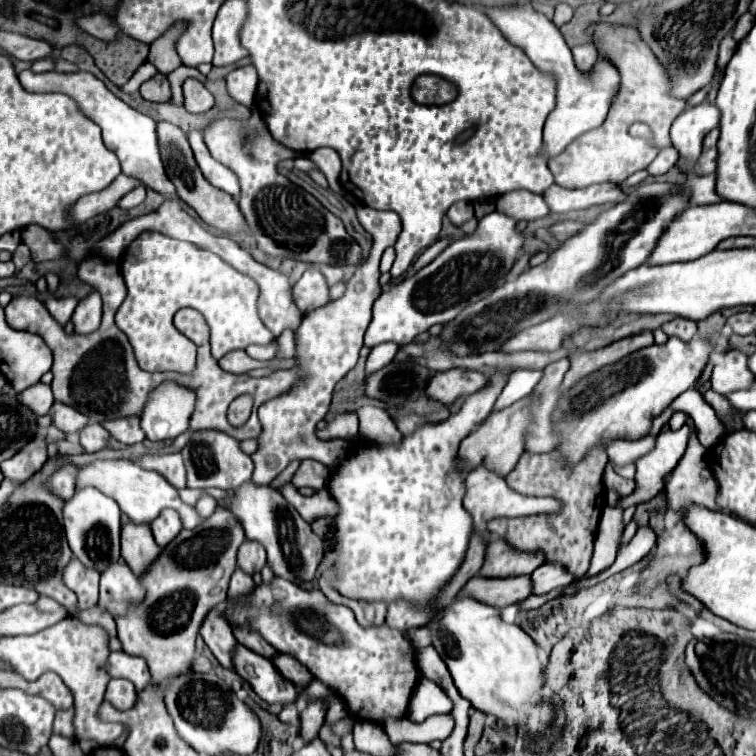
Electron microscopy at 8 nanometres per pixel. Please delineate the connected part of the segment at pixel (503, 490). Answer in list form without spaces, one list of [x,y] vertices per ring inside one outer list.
[[[480,465],[472,469],[466,477],[466,497],[464,507],[474,517],[474,527],[484,529],[488,519],[494,517],[522,517],[522,515],[536,515],[536,513],[554,513],[556,511],[556,499],[550,497],[534,497],[534,495],[522,495],[506,483],[506,477],[490,471],[488,467]]]

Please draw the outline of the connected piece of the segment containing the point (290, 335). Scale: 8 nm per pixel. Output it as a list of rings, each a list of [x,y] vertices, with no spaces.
[[[284,329],[282,335],[278,337],[278,345],[280,345],[282,359],[292,357],[294,355],[294,331],[292,329]]]

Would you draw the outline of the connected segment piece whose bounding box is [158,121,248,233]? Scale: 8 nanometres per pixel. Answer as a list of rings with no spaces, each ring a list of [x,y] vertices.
[[[160,121],[158,123],[158,141],[160,141],[160,153],[162,153],[162,161],[164,161],[164,167],[166,167],[166,173],[168,173],[168,179],[176,185],[176,191],[178,191],[178,197],[188,203],[198,215],[200,219],[210,225],[210,227],[216,227],[224,233],[246,233],[248,231],[248,225],[246,225],[246,219],[238,207],[238,203],[224,191],[212,187],[204,175],[200,173],[196,161],[194,161],[194,155],[192,155],[192,149],[188,145],[188,139],[186,139],[186,133],[182,129],[178,129],[176,125],[172,123],[166,123],[166,121]]]

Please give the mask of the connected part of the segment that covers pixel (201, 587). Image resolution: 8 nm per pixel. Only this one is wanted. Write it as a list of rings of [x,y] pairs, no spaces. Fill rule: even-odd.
[[[218,507],[216,513],[204,519],[196,529],[192,531],[182,529],[180,535],[162,549],[158,559],[140,577],[140,583],[146,589],[146,597],[136,605],[134,603],[128,605],[128,611],[124,615],[116,615],[116,625],[118,625],[118,639],[122,635],[122,649],[130,655],[146,659],[152,673],[152,683],[164,685],[168,677],[190,671],[190,665],[194,661],[194,643],[200,625],[210,609],[226,601],[228,579],[236,569],[236,551],[244,539],[246,539],[244,529],[240,527],[238,519],[228,509]]]

